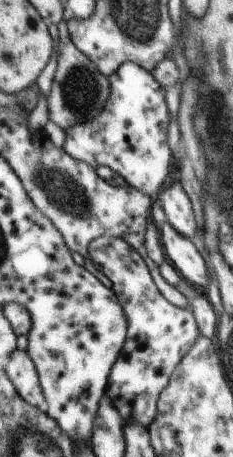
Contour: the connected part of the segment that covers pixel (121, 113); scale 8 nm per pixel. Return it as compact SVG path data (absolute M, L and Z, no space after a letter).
M131 62L123 63L116 72L107 77L107 81L109 95L103 107L91 119L78 121L69 126L62 147L72 158L87 162L91 167L108 166L112 172L121 176L128 186L156 197L156 192L168 176L172 158L172 140L166 136L168 112L164 104L164 89L145 68Z

